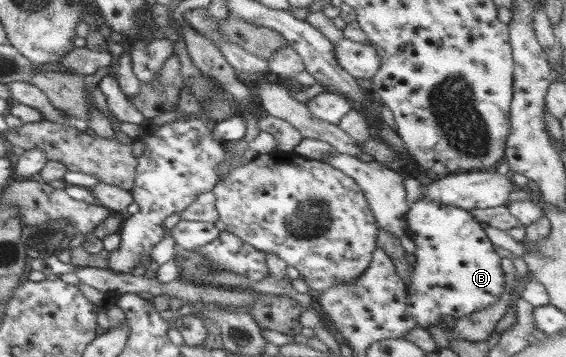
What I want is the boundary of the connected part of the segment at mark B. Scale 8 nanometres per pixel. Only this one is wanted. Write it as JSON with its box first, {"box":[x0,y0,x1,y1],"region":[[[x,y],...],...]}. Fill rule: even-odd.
{"box":[407,200,505,329],"region":[[[418,200],[410,205],[407,212],[407,236],[416,244],[416,263],[412,277],[408,281],[407,312],[416,325],[427,329],[428,324],[438,325],[446,316],[456,319],[478,309],[486,309],[500,298],[505,291],[504,272],[500,266],[501,258],[494,251],[492,242],[484,232],[484,225],[476,222],[467,210],[439,202]]]}

